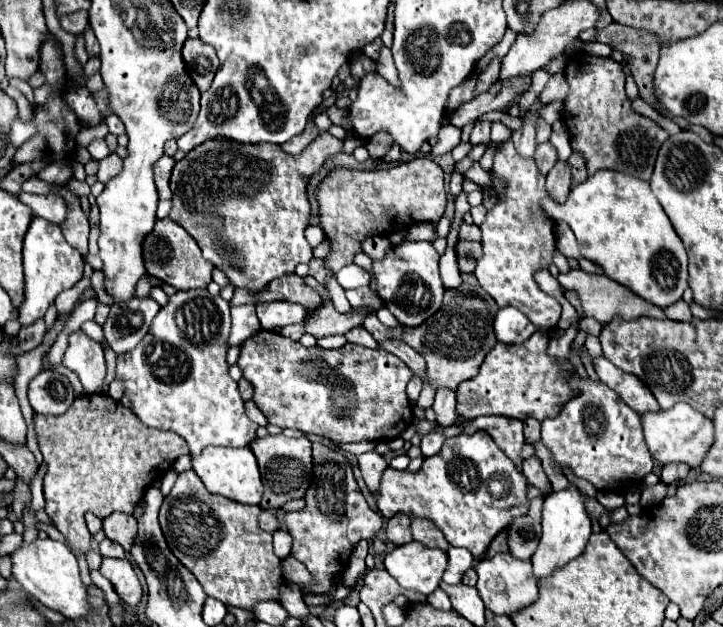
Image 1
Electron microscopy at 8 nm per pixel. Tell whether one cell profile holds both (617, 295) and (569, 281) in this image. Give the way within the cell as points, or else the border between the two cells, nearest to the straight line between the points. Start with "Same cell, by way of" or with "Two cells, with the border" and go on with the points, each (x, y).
Same cell, by way of (593, 288)

